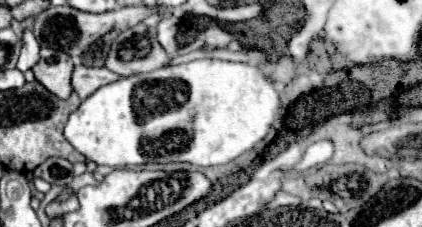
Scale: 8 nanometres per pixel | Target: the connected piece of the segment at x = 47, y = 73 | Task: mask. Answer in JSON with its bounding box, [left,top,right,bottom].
[32,48,74,100]

